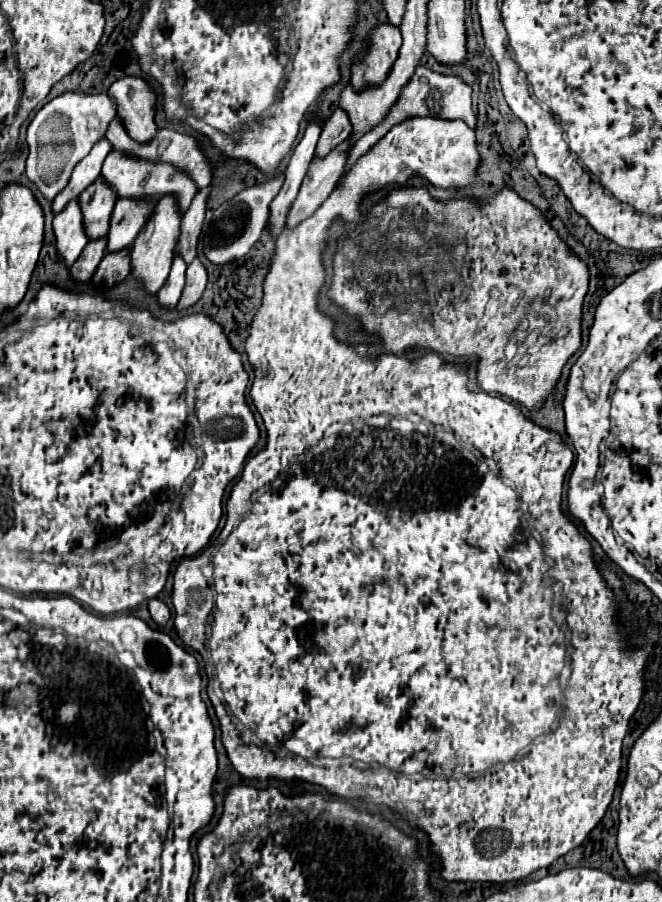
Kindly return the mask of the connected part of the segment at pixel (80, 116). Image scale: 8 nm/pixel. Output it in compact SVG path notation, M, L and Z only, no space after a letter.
M76 90L58 94L36 112L28 124L26 140L30 154L26 160L26 176L48 200L54 200L54 196L68 184L72 168L92 150L98 138L106 134L106 128L114 116L114 98L110 98L108 92L86 94Z

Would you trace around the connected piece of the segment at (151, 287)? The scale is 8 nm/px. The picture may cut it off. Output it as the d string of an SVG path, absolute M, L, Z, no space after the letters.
M166 194L166 198L162 198L162 202L158 202L158 206L154 208L146 226L142 228L142 232L138 234L138 238L132 244L132 254L130 254L132 272L134 272L134 276L144 280L146 290L150 294L156 294L168 278L172 258L174 258L174 246L178 244L180 224L182 224L182 214L178 214L178 206L174 206L174 198L170 198L170 194Z

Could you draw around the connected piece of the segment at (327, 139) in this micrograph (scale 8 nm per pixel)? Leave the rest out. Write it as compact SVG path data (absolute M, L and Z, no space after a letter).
M336 108L328 122L324 124L322 136L318 140L316 156L326 156L334 146L344 142L350 136L350 118L346 118L346 110Z

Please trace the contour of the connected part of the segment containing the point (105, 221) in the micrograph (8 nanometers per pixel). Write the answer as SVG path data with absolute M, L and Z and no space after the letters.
M102 176L80 194L80 206L84 214L84 228L90 240L102 238L108 234L110 214L114 210L114 190L102 182Z

